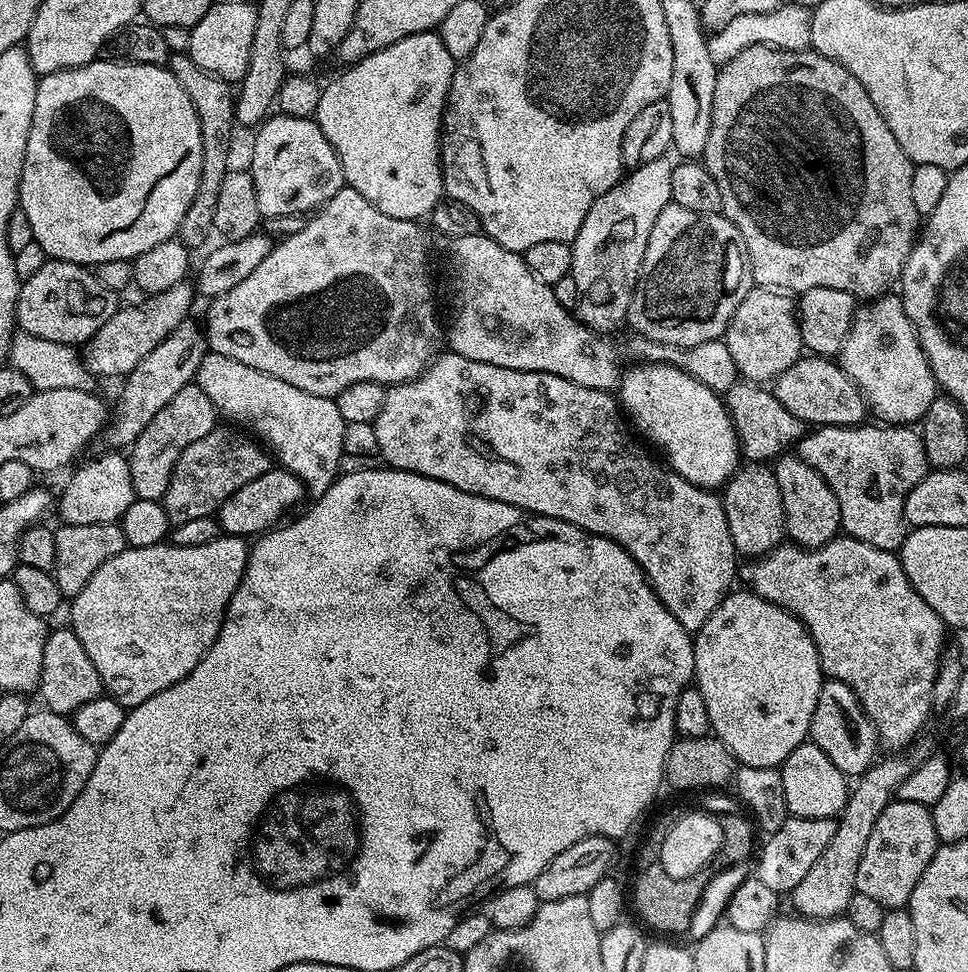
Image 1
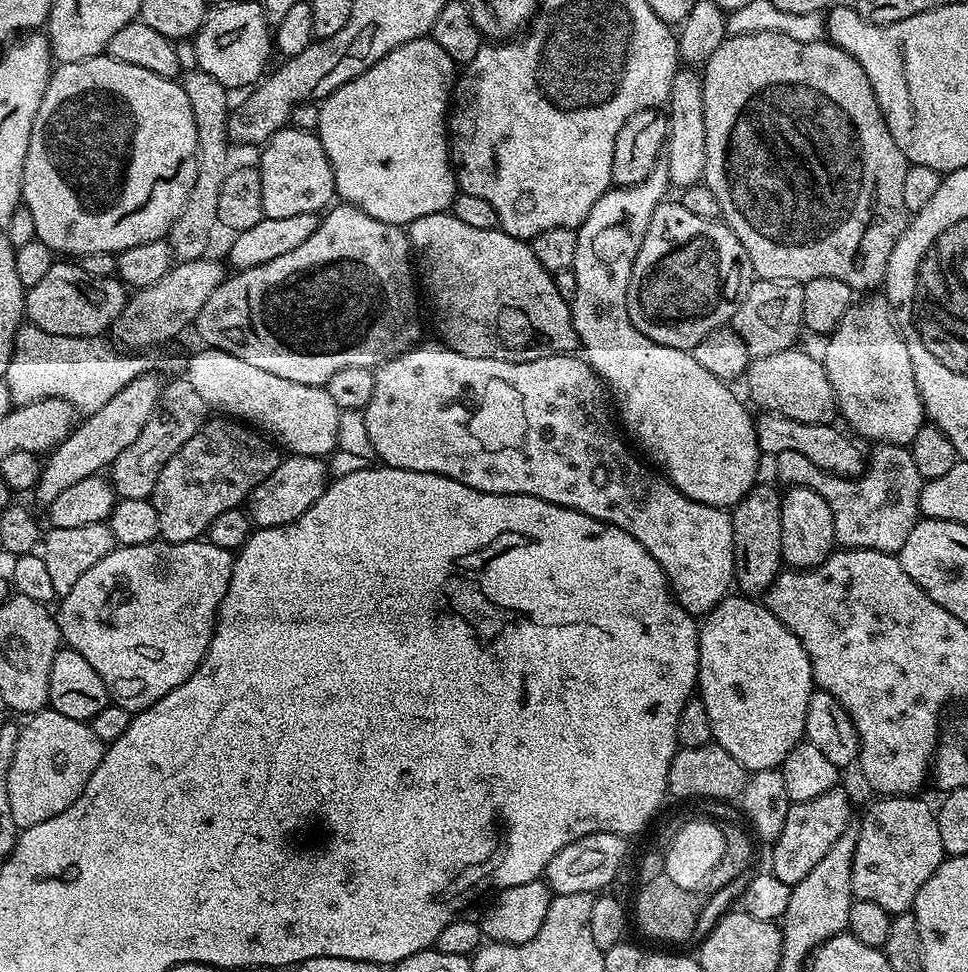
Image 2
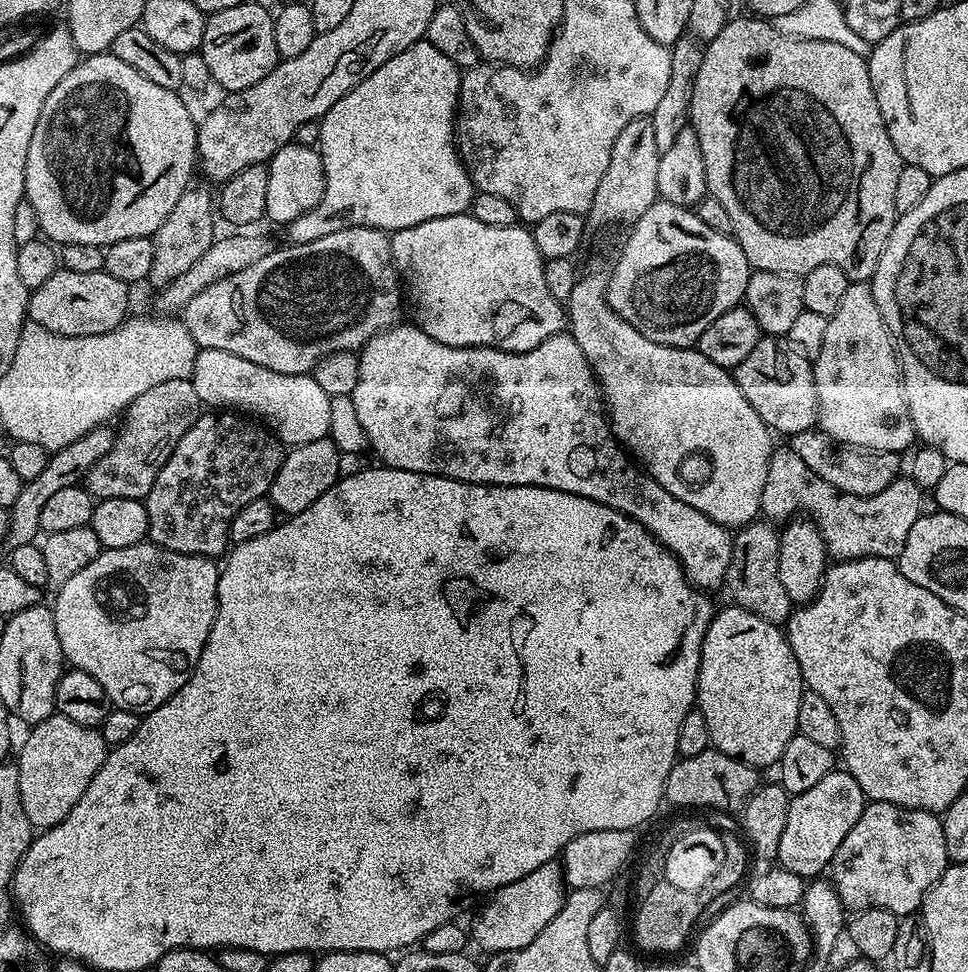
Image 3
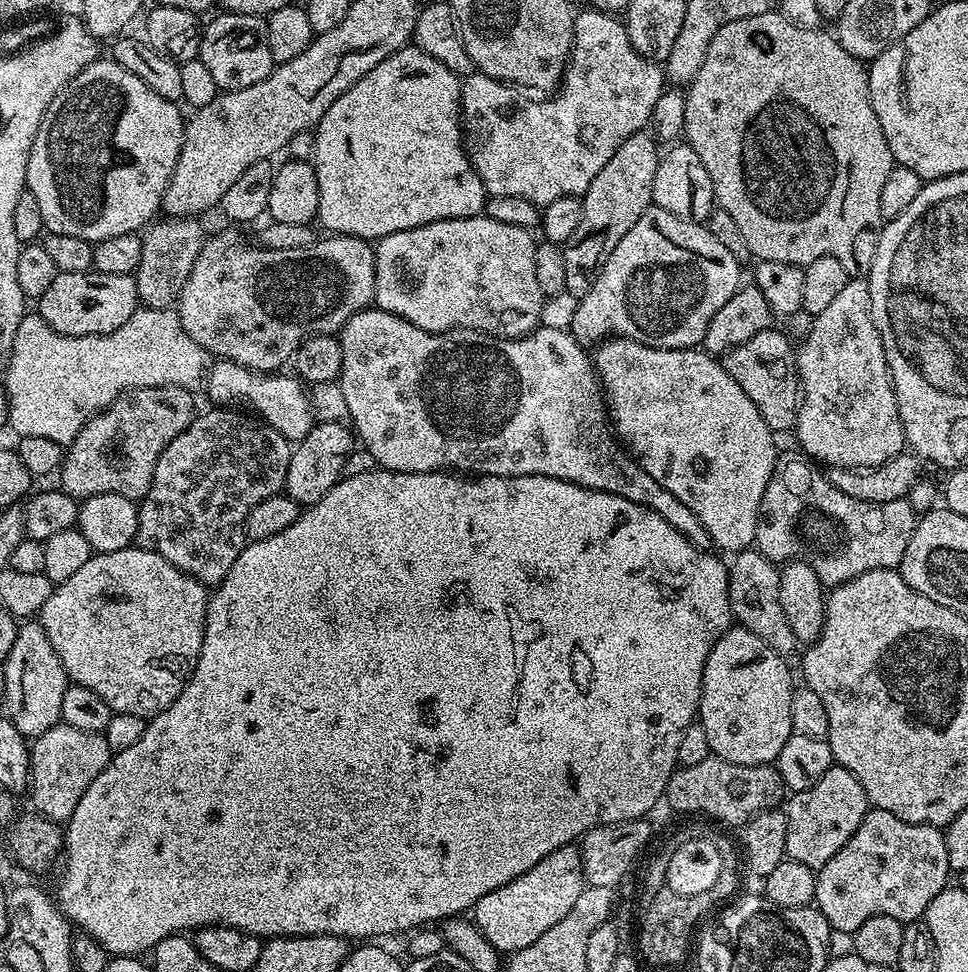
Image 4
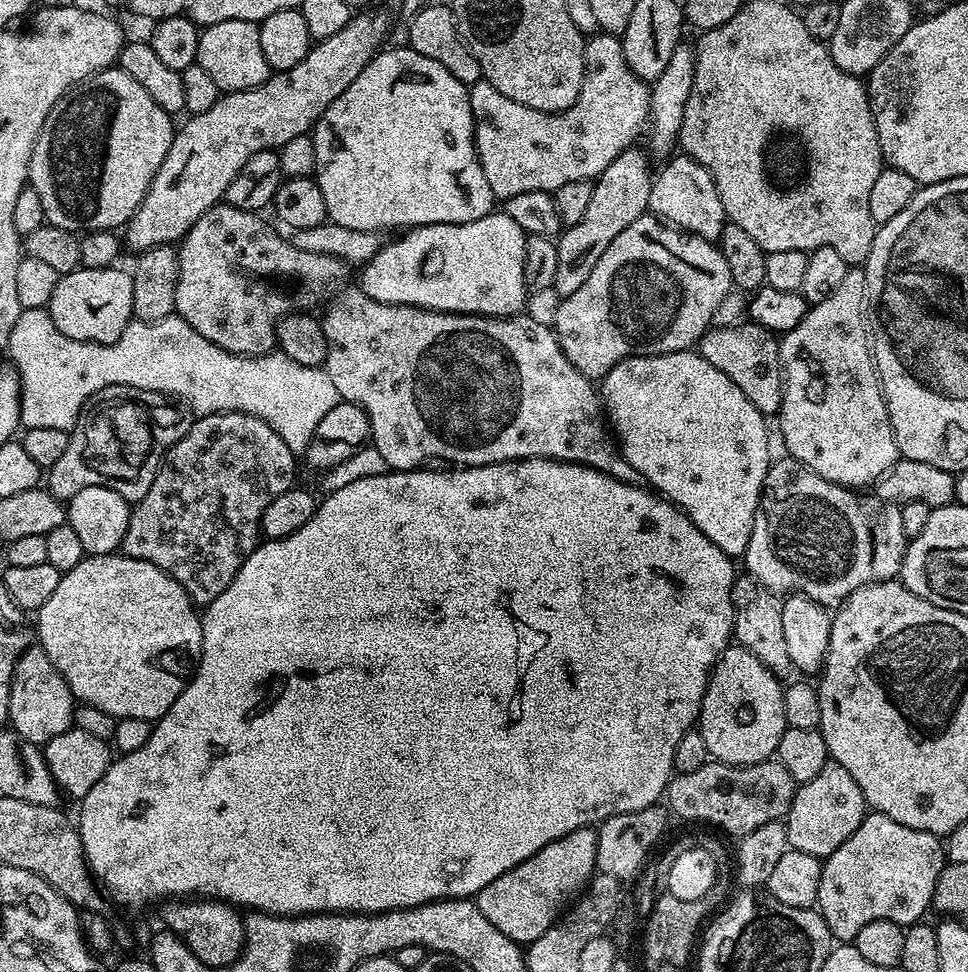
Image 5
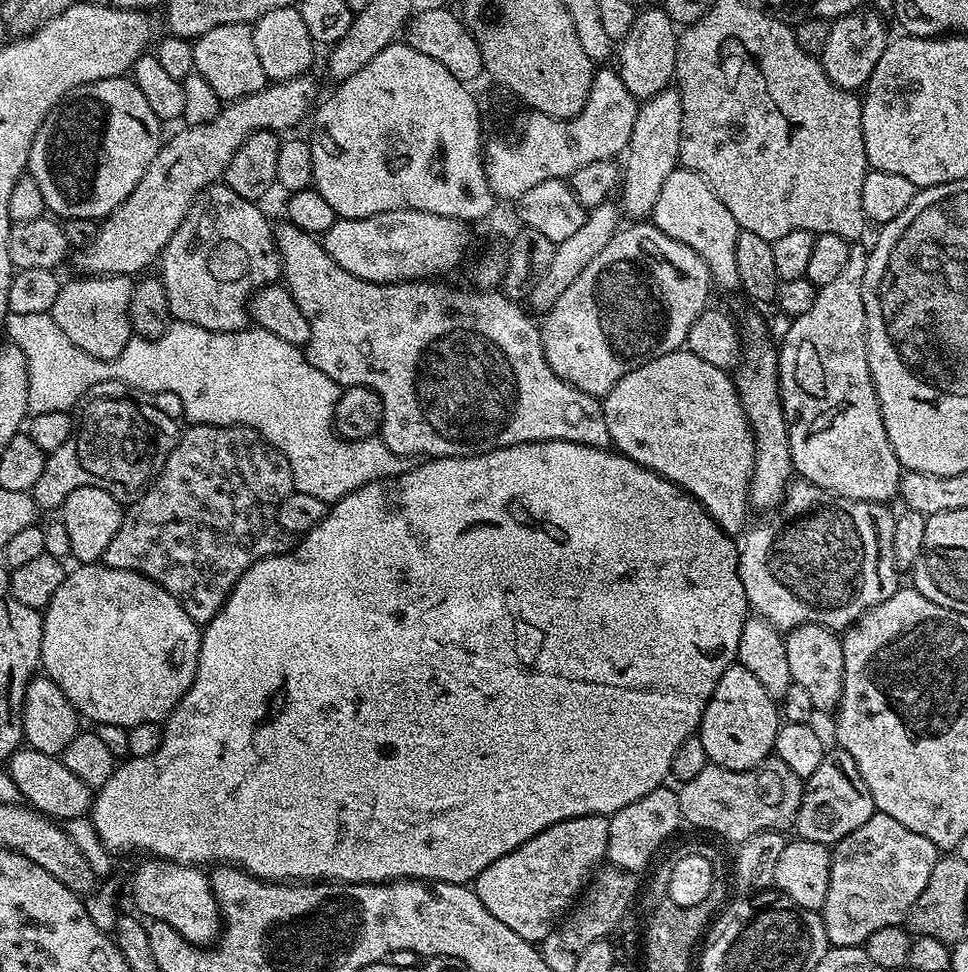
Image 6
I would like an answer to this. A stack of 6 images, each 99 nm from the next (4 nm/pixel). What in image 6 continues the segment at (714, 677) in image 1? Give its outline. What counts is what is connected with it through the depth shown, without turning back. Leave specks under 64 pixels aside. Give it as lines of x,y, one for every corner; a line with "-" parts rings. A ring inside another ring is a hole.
737,662
725,670
722,678
718,678
718,686
714,686
714,694
700,719
698,735
702,746
706,746
711,763
732,772
741,772
769,759
776,747
776,735
781,723
777,701
766,694
762,682
758,682
746,666

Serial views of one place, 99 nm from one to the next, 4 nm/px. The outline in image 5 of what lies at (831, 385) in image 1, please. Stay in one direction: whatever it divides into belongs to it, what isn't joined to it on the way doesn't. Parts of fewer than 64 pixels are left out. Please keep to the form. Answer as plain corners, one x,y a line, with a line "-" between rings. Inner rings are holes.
743,322
732,324
729,328
713,326
700,337
698,351
710,366
722,370
750,402
766,418
779,413
782,394
784,393
784,369
780,367
780,340
761,324

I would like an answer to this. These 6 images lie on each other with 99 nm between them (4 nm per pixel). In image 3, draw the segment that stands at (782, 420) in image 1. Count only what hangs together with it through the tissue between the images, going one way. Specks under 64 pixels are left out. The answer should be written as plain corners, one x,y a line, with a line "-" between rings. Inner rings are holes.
819,430
794,434
790,437
790,447
794,454
798,454
798,458
802,458
802,462
806,462
806,466
810,466
810,470
814,470
814,474
818,474
818,478
830,482
830,486
846,494
873,496
886,490
886,486
890,486
890,482
894,482
901,475
901,453
876,452
873,448
839,444
837,440
832,440

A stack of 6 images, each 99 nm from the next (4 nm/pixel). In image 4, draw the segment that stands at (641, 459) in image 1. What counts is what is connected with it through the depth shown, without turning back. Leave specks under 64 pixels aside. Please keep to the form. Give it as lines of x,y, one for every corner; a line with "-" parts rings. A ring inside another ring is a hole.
369,306
347,320
338,333
342,346
342,370
338,387
340,396
344,399
344,408
348,411
347,419
358,435
358,440
365,449
373,455
377,465
386,472
439,472
441,470
463,470
468,474
483,474
486,476
549,476
562,478
566,482
574,482
580,486
602,490
610,494
618,494
618,498
626,498
630,502
638,502
654,514
662,514
678,534
682,534
691,544
707,549
710,541
706,534
706,526
698,522
694,510
686,506
679,498
674,498
670,490
658,486
642,465
622,447
619,439
614,435
614,429
608,418
608,409
604,403
604,393
600,386
594,367
594,360
586,353
585,345
581,344
571,331
560,328
544,328
538,326
527,336
519,336
507,340
505,336
491,336
473,328
455,328
449,332
427,332
410,322
406,318
398,318
381,308

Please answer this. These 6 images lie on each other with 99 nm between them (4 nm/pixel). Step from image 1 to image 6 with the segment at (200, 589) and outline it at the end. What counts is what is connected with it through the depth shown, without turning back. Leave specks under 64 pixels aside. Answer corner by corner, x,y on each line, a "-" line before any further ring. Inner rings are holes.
103,562
85,564
77,567
77,569
77,572
69,571
65,575
62,586
58,586
58,594
54,594
54,598
50,598
48,607
43,609
42,612
44,629
42,630
40,662
43,675
50,677
58,686
58,690
62,690
62,694
66,694
66,698
75,706
77,713
85,721
92,720
93,725
113,724
129,729
138,726
142,722
160,724
167,720
168,715
176,709
176,704
184,697
186,690
192,684
192,679
196,677
196,663
200,661
201,625
193,622
190,614
186,614
186,610
182,610
179,600
175,600
166,589
158,586
153,580
142,574
130,570
107,568

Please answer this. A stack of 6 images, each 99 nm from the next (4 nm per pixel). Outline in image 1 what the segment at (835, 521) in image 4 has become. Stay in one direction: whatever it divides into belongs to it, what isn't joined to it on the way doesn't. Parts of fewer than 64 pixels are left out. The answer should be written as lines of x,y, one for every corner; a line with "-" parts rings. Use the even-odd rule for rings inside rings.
865,422
850,428
822,424
813,427
801,440
797,440
794,452
802,458
802,462
806,462
806,466
818,470
830,490
834,490
834,498
838,498
840,527
847,535
887,552
896,552
904,545
904,537
910,531
904,518
906,498
910,490
914,490
914,486
918,486
918,482
922,482
922,478
930,471
923,435
915,427
880,422

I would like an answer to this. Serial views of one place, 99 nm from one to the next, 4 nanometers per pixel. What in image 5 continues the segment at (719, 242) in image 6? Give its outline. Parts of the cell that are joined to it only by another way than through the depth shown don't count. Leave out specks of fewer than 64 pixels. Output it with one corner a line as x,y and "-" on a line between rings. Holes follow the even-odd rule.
683,154
673,155
665,164
668,165
661,172
659,169
653,175
648,212
657,218
663,218
682,232
693,232
703,240
719,241
726,217
712,175
697,160
691,160

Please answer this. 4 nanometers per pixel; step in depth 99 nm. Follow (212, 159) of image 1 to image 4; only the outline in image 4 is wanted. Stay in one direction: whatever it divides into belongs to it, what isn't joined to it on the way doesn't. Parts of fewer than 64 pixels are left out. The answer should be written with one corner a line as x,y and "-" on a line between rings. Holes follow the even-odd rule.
191,216
160,218
143,233
142,262
134,273
143,307
172,308
179,301
182,286
186,286
186,278
190,278
190,270
194,270
194,262
198,262
198,254
206,239
206,231
200,223

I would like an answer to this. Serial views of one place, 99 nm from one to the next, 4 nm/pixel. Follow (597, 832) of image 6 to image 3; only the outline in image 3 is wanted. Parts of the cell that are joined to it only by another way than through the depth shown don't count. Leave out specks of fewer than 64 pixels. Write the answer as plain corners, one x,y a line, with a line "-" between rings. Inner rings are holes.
556,862
538,866
538,870
530,870
526,878
518,878
518,882
502,886
483,901
484,909
470,925
471,939
476,939
477,946
485,948
488,954
522,950
522,946
530,946
530,942
534,942
534,938
546,930
546,922
550,922
550,918
562,910
565,895
563,867

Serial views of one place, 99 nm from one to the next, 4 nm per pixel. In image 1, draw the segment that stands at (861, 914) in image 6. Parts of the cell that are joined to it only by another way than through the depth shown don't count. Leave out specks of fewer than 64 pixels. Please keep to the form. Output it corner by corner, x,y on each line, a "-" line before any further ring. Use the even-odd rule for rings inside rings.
893,799
892,803
882,810
878,822
874,822
874,834
870,834
870,842
866,842
866,850
862,854
862,862
858,862
858,878
856,890
867,894
869,898
875,898
882,902
886,910
903,908
908,903
910,894
914,894
914,886
918,886
918,880
936,854
942,841
934,830
934,818
929,805
918,802
906,802
905,800

